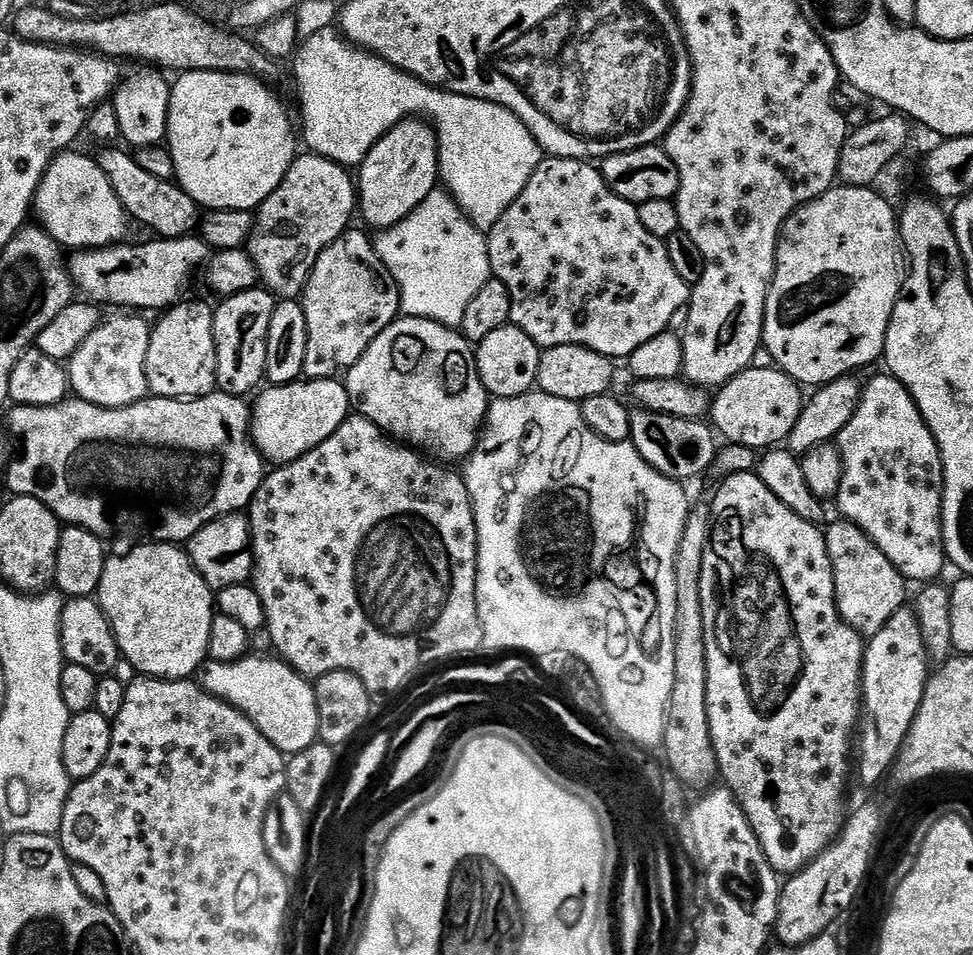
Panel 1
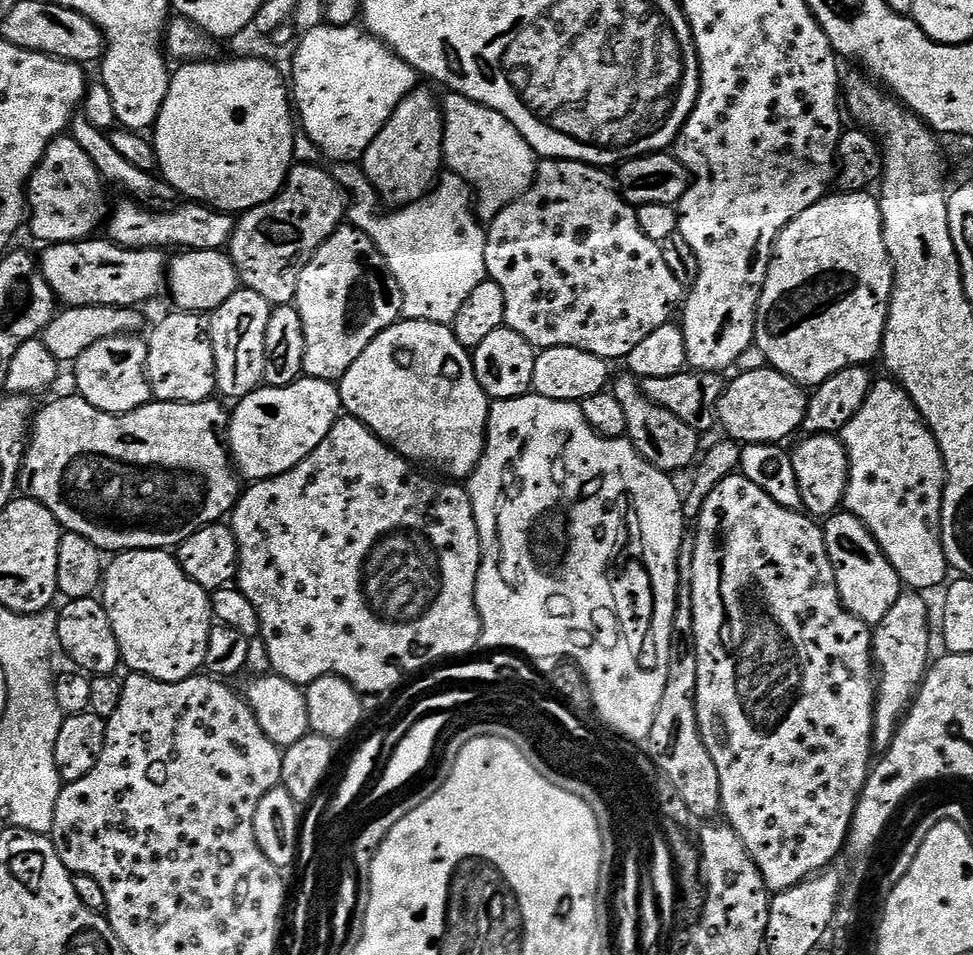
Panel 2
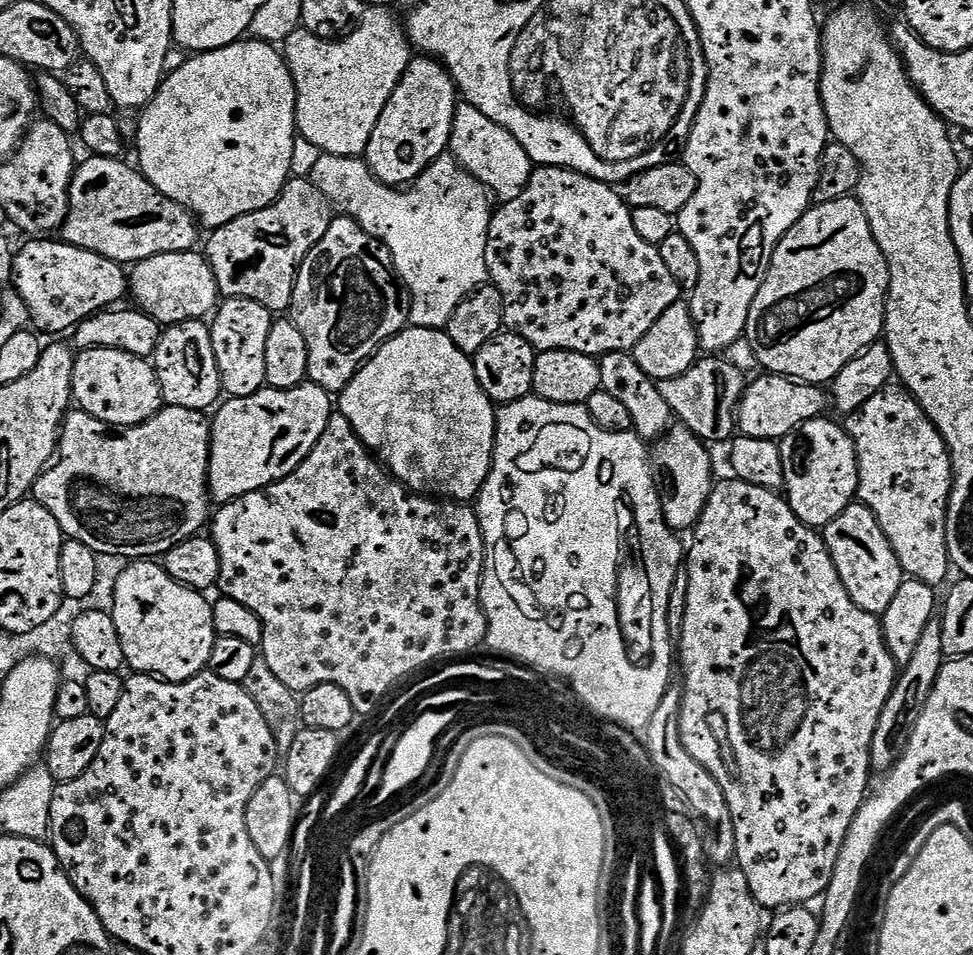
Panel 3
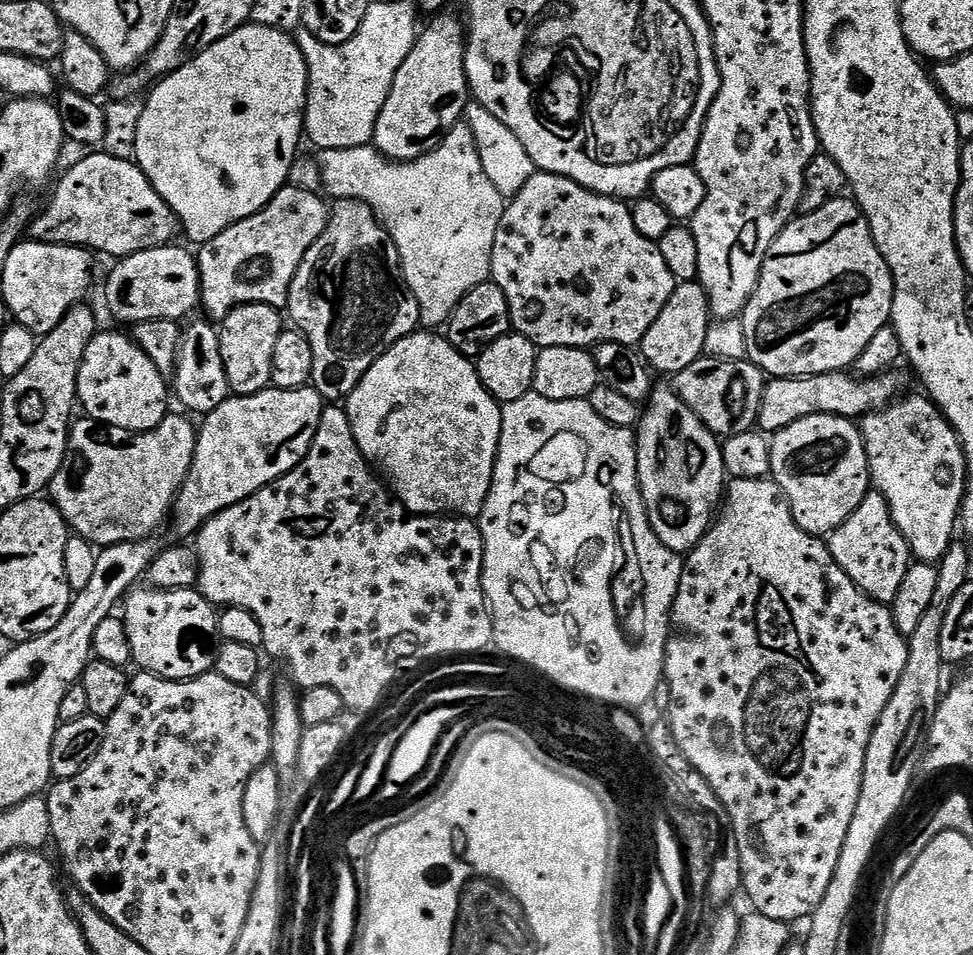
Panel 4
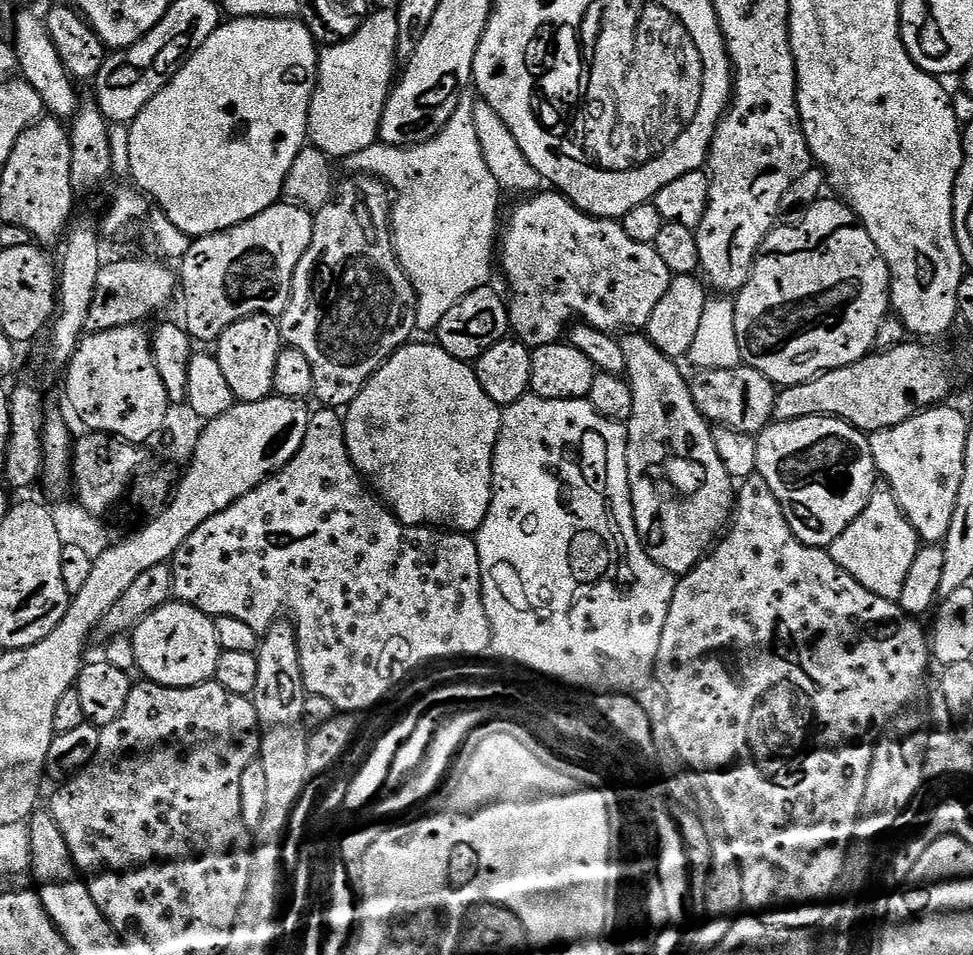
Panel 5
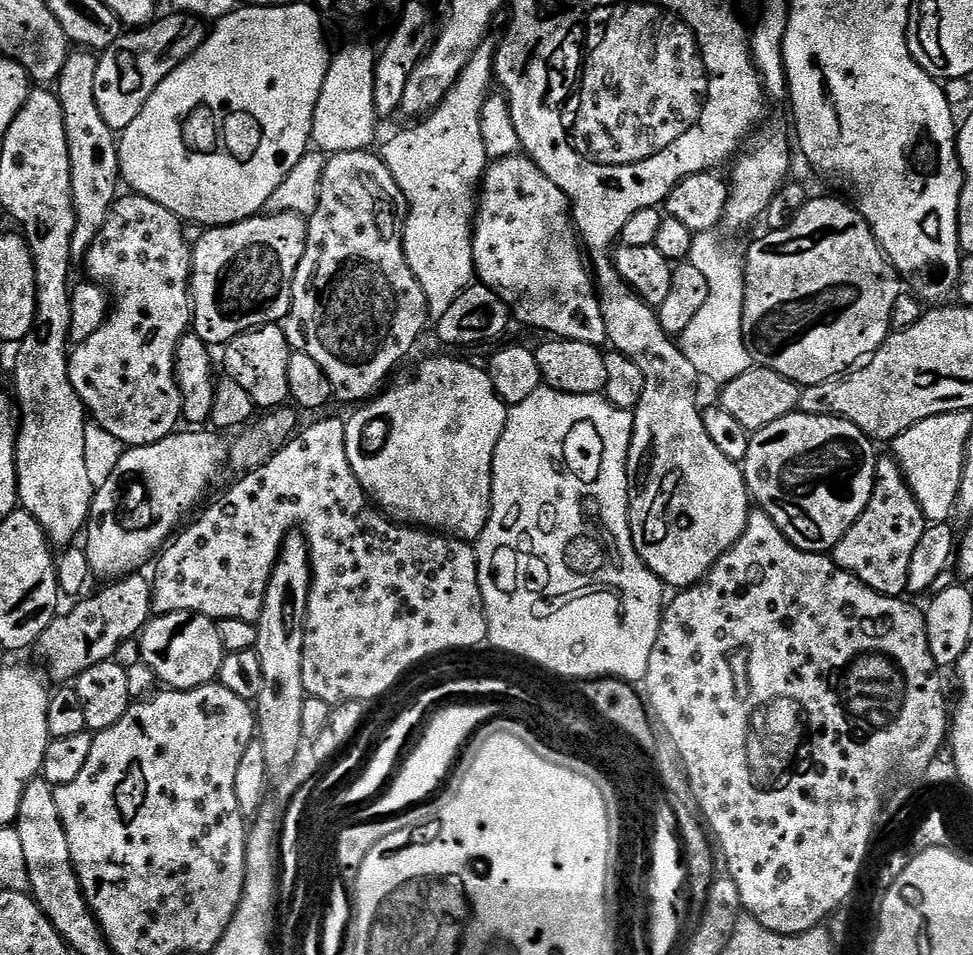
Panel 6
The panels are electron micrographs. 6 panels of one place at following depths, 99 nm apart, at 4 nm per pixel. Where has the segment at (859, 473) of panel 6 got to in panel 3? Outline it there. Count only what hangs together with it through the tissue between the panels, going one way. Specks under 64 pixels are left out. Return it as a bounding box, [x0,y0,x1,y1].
[779,419,860,530]

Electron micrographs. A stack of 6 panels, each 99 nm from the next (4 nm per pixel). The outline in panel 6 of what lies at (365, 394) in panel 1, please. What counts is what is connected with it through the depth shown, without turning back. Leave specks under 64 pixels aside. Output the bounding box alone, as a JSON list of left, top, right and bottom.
[344,356,509,542]

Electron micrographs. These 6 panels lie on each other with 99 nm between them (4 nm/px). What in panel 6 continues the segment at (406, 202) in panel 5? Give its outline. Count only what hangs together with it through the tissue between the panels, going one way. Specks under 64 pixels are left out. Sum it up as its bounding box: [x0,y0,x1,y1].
[382,43,496,314]

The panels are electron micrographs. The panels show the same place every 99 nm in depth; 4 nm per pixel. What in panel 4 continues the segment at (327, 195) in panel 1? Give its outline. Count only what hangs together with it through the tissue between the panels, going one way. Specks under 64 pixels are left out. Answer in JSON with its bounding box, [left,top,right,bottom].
[198,186,329,322]

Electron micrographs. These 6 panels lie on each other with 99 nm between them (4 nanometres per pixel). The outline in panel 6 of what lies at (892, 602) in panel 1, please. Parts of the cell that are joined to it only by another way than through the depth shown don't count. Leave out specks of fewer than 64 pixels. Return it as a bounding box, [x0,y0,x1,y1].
[830,455,925,598]

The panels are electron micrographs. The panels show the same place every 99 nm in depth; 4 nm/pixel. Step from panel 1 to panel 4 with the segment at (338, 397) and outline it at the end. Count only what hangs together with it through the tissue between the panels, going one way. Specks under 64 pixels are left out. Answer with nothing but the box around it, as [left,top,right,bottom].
[174,386,326,537]

